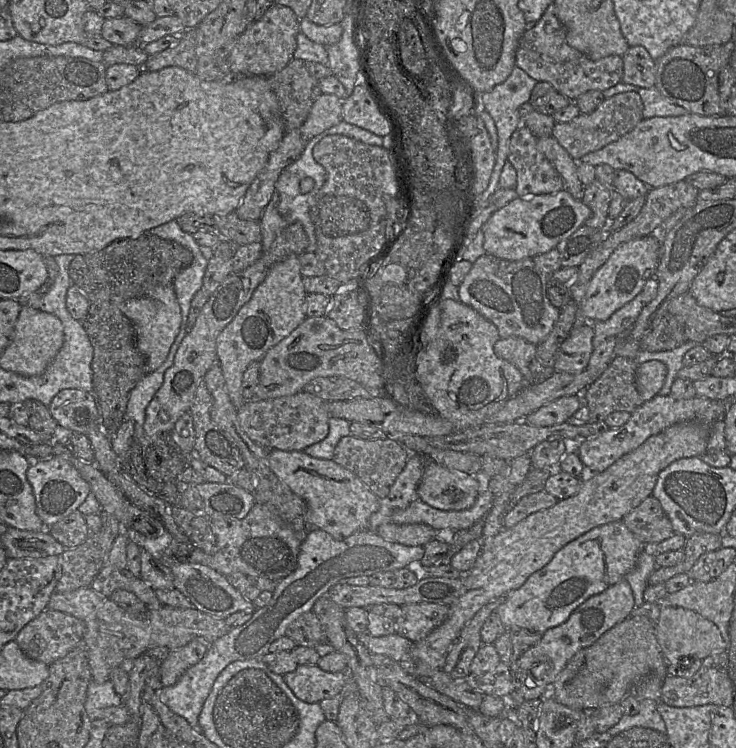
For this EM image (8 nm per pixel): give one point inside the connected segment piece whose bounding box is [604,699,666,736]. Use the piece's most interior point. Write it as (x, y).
(648, 716)

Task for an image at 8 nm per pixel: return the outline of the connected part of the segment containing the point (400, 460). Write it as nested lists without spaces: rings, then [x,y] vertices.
[[[348,435],[340,439],[332,460],[356,474],[379,499],[385,498],[398,475],[404,469],[410,452],[399,442],[388,437],[365,440]]]

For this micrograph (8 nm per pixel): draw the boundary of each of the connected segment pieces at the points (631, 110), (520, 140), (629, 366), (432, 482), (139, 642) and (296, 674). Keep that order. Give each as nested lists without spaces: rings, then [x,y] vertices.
[[[623,92],[604,99],[589,114],[580,114],[570,122],[555,123],[551,136],[575,161],[579,161],[584,155],[617,141],[633,130],[643,120],[642,112],[640,95],[636,92]]]
[[[520,125],[509,141],[507,161],[515,168],[519,197],[552,194],[563,189],[563,180],[554,166],[537,147],[537,138]]]
[[[615,356],[603,374],[592,382],[581,394],[583,401],[583,422],[603,422],[613,412],[635,411],[643,400],[636,389],[636,369],[638,364],[622,356]]]
[[[428,460],[422,478],[418,484],[418,498],[429,506],[439,510],[460,511],[471,508],[478,495],[478,481],[467,474],[455,473],[450,469]]]
[[[91,587],[66,593],[54,592],[48,608],[70,614],[84,622],[83,648],[88,656],[92,680],[96,683],[110,680],[111,671],[125,660],[134,660],[145,652],[174,650],[194,639],[203,639],[211,644],[231,629],[225,619],[216,618],[195,607],[177,608],[162,604],[158,608],[146,609],[142,616],[134,616]]]
[[[298,665],[297,668],[283,675],[285,682],[293,693],[307,703],[319,703],[323,699],[341,697],[347,679],[345,672],[326,672],[315,665]]]

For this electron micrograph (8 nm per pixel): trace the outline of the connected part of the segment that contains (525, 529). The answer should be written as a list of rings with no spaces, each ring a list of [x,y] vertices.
[[[683,422],[668,427],[651,436],[635,450],[625,454],[606,470],[588,473],[582,480],[579,491],[549,509],[533,513],[511,528],[502,528],[494,537],[482,544],[482,549],[472,569],[463,574],[461,595],[449,606],[448,618],[424,639],[414,643],[412,649],[411,673],[417,678],[427,678],[428,672],[442,670],[454,641],[468,621],[487,603],[504,597],[509,591],[521,587],[530,575],[547,565],[554,555],[566,544],[591,529],[610,522],[620,521],[652,494],[659,473],[672,462],[681,458],[700,457],[707,452],[710,429],[699,422]]]

